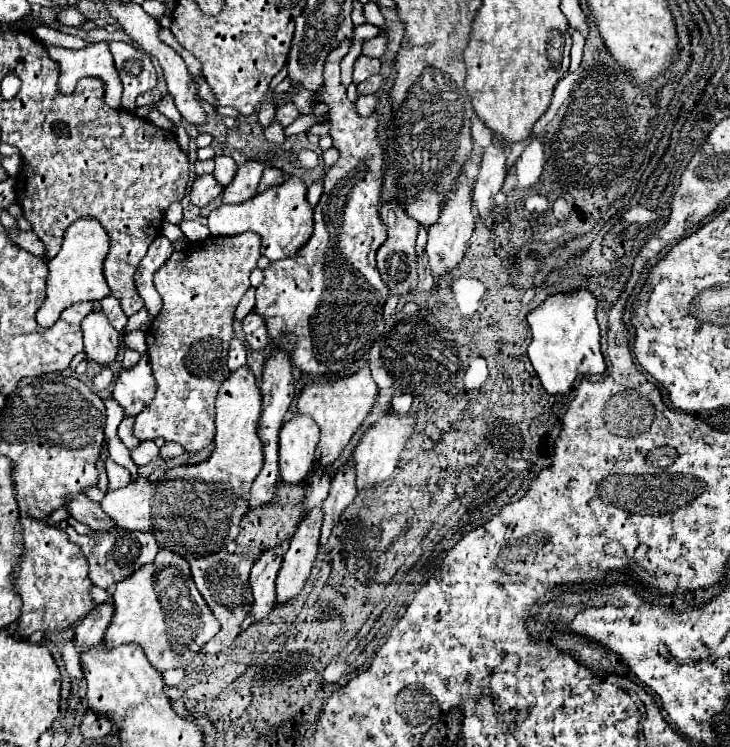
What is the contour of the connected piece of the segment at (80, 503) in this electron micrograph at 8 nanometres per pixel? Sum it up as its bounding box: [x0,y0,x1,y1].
[68,494,114,530]

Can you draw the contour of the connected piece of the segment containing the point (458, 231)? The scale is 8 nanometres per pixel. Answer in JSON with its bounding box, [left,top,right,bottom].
[426,172,474,286]

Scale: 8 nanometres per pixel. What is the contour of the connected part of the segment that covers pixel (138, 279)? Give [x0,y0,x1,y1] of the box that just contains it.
[134,236,174,320]

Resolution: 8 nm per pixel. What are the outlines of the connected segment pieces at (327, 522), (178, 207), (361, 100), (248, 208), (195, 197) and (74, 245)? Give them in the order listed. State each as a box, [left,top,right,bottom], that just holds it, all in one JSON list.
[[320,462,358,546],[165,202,183,225],[356,94,378,116],[208,176,314,262],[190,176,222,206],[36,218,110,328]]

